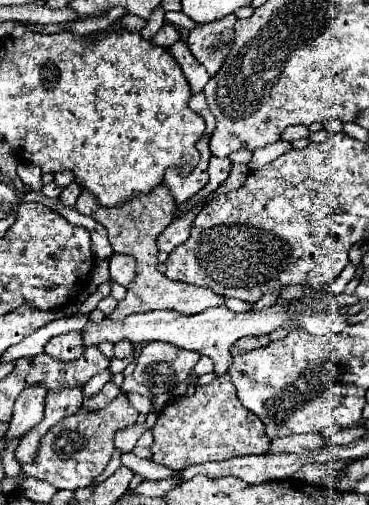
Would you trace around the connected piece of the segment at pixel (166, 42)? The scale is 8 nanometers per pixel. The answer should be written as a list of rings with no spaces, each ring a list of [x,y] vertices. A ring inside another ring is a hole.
[[[163,25],[151,39],[153,45],[157,47],[163,47],[163,49],[169,49],[175,41],[179,39],[179,31],[173,27],[173,25]]]

